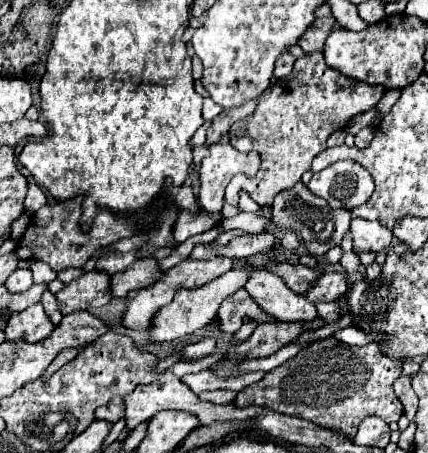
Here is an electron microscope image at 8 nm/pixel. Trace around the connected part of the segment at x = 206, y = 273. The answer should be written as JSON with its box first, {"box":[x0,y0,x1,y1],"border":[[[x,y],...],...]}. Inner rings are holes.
{"box":[122,258,234,330],"border":[[[216,258],[210,262],[202,262],[202,260],[184,260],[178,266],[166,270],[166,274],[162,274],[162,278],[158,282],[154,282],[148,288],[140,288],[140,290],[130,290],[130,294],[126,296],[126,310],[122,314],[124,326],[132,328],[132,330],[146,330],[146,326],[150,326],[150,314],[154,314],[154,310],[158,310],[158,306],[166,306],[172,302],[172,296],[180,290],[180,288],[198,288],[208,284],[210,280],[222,276],[224,272],[228,272],[230,268],[234,268],[230,258]]]}

